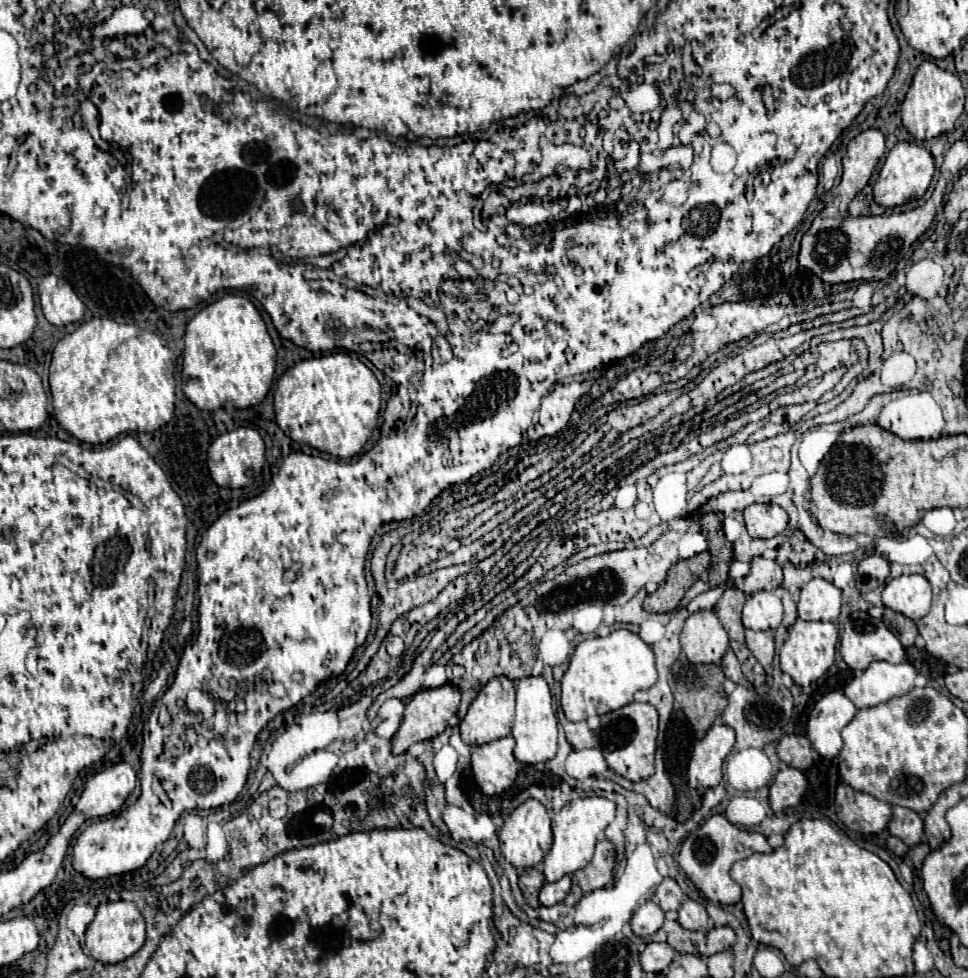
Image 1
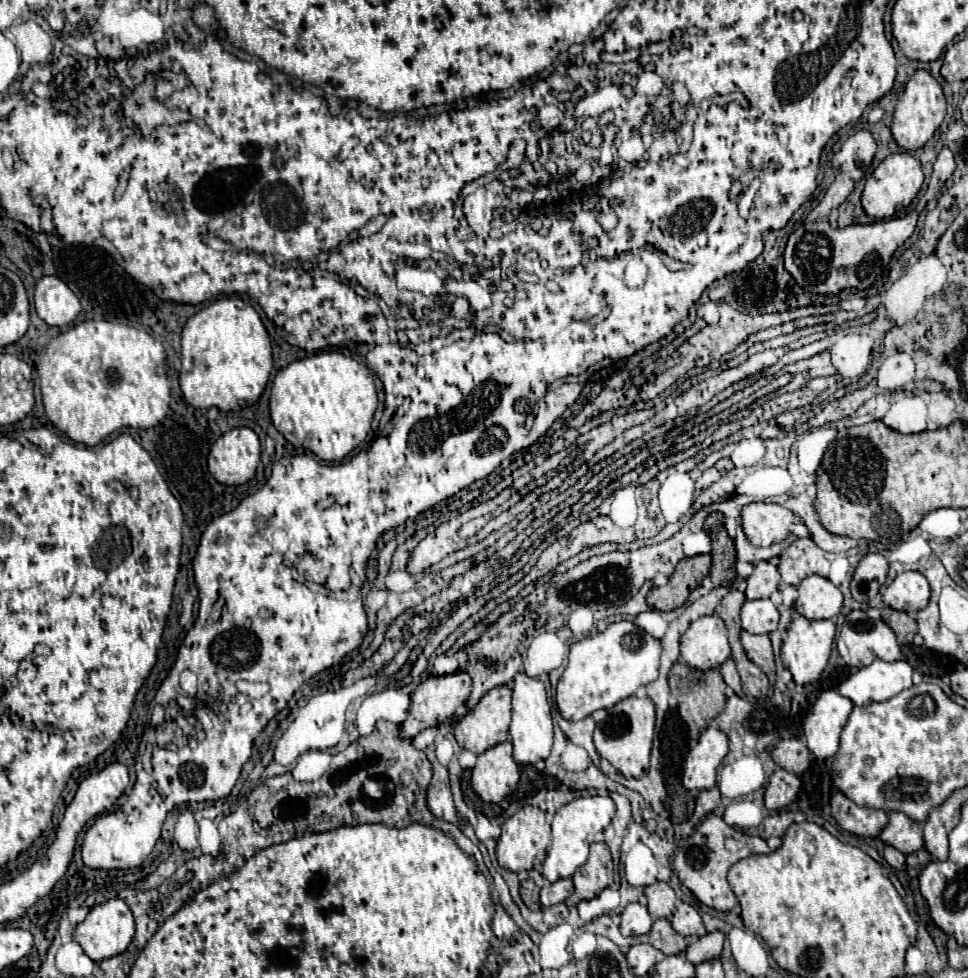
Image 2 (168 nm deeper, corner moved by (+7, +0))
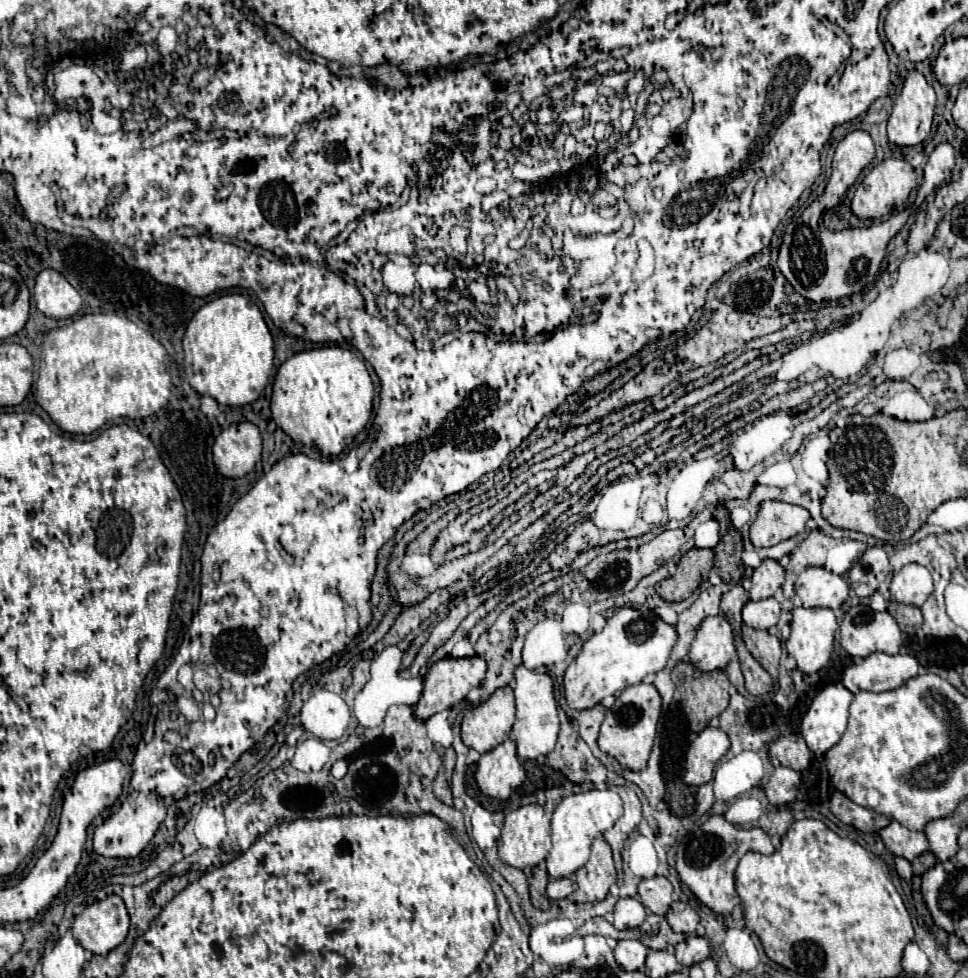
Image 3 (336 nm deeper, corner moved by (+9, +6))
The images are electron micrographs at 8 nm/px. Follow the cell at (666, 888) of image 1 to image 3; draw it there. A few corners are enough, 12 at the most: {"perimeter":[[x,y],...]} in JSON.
{"perimeter":[[665,877],[639,883],[641,903],[657,915],[671,905],[673,887]]}

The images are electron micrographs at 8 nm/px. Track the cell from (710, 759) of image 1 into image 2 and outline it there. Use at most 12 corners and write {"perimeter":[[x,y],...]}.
{"perimeter":[[707,727],[685,759],[683,787],[711,789],[727,735]]}

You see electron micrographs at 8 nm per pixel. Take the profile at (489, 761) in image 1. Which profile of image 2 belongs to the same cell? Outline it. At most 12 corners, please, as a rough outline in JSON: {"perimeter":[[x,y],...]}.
{"perimeter":[[505,741],[477,755],[471,785],[499,803],[517,787],[519,767]]}

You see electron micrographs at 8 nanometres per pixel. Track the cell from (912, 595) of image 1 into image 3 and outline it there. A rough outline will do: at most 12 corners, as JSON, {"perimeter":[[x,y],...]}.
{"perimeter":[[909,563],[893,575],[891,597],[921,607],[933,593],[927,567]]}

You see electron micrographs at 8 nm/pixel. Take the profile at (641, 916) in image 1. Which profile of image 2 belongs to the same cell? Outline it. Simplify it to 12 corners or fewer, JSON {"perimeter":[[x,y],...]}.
{"perimeter":[[641,903],[621,913],[623,937],[649,933],[653,919]]}

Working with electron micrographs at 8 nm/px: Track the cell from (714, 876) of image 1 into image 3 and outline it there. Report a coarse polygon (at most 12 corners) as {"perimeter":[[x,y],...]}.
{"perimeter":[[711,815],[679,843],[677,873],[701,903],[729,915],[735,867],[775,851],[763,829]]}

